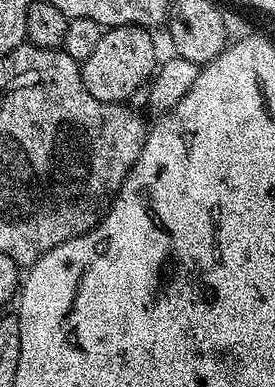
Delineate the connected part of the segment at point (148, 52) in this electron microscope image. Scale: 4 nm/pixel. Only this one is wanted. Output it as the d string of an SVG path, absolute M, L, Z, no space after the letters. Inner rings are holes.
M111 26L103 29L100 45L92 51L92 56L81 63L84 88L96 96L96 100L125 103L138 89L145 87L153 79L156 71L154 62L155 35L140 26Z

